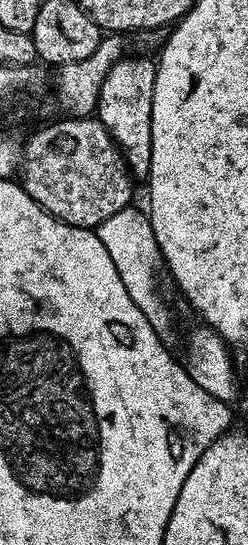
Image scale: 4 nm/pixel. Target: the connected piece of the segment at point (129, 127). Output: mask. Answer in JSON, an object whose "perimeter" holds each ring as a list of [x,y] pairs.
{"perimeter":[[[124,56],[105,76],[99,93],[97,117],[119,147],[127,161],[128,171],[136,179],[146,179],[151,173],[153,156],[153,88],[156,63],[147,58]]]}

